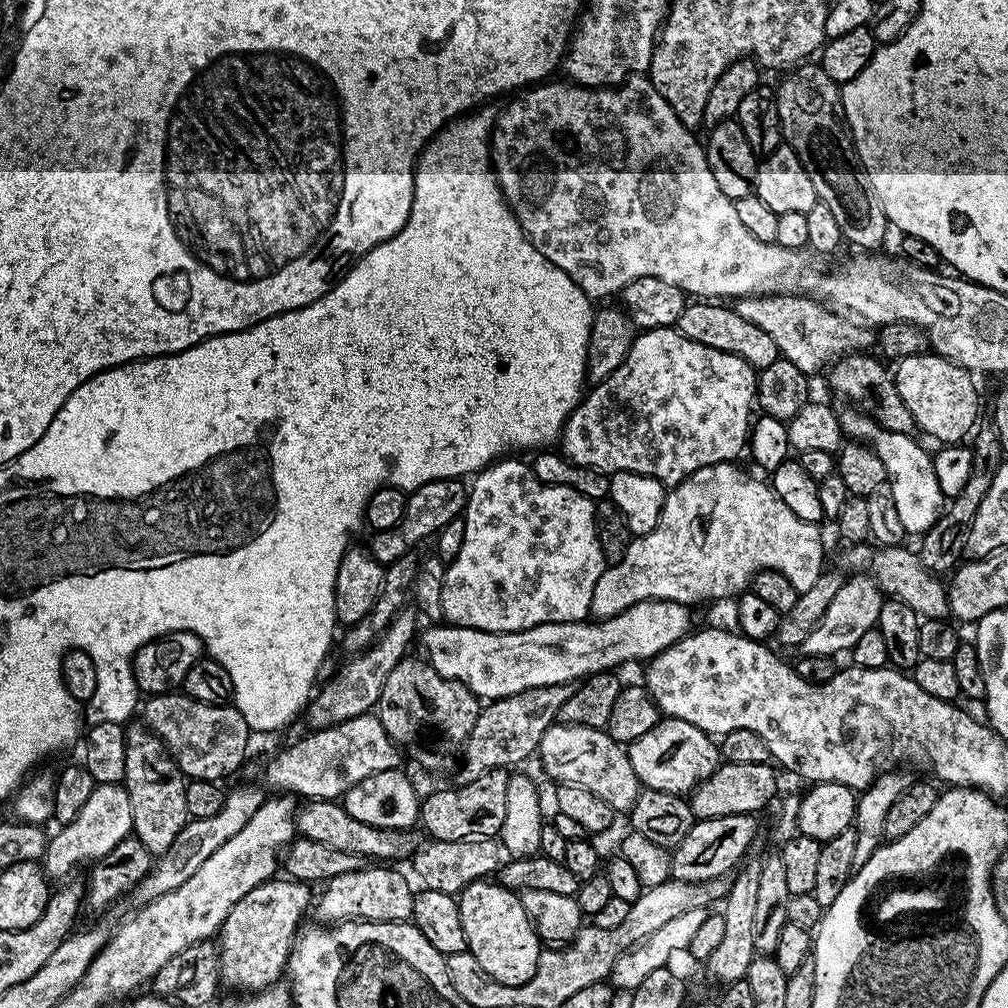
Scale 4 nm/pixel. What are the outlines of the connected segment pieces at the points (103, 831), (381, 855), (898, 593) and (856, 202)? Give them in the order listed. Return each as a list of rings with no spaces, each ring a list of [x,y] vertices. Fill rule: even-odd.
[[[123,783],[97,784],[94,794],[90,794],[90,799],[86,801],[86,806],[78,810],[78,816],[56,831],[60,832],[51,833],[42,857],[42,867],[53,881],[60,882],[71,877],[68,875],[79,864],[88,866],[101,860],[110,854],[110,850],[114,850],[114,846],[118,846],[118,842],[133,835],[130,798]]]
[[[308,800],[301,803],[295,818],[296,830],[300,836],[310,838],[314,842],[322,842],[322,846],[334,846],[334,850],[342,850],[342,854],[365,856],[370,862],[407,861],[422,843],[421,833],[416,830],[366,826],[366,822],[350,818],[343,803],[336,800]]]
[[[867,543],[857,544],[849,547],[848,564],[852,570],[864,570],[868,563],[872,560],[871,575],[880,586],[880,591],[889,597],[906,602],[906,606],[910,606],[910,610],[914,610],[916,615],[926,620],[943,620],[949,615],[948,611],[948,593],[946,584],[939,575],[933,572],[927,572],[920,565],[919,555],[915,551],[912,552],[905,546],[884,546],[872,556],[872,552],[868,549]]]
[[[804,62],[799,65],[795,70],[789,71],[788,76],[781,82],[780,88],[775,89],[776,101],[778,102],[778,118],[780,119],[780,134],[783,143],[788,144],[794,150],[794,154],[798,154],[798,158],[802,158],[802,166],[806,166],[806,174],[810,174],[810,182],[814,182],[814,190],[816,191],[816,199],[819,203],[830,206],[830,210],[834,213],[834,219],[838,222],[838,227],[842,229],[845,241],[850,245],[853,244],[856,248],[864,248],[860,250],[876,250],[880,243],[884,240],[884,235],[890,232],[890,225],[886,214],[882,210],[882,202],[878,202],[878,198],[874,194],[874,190],[870,186],[870,178],[866,174],[864,167],[860,165],[860,155],[856,152],[856,143],[852,141],[852,134],[848,131],[845,121],[842,119],[841,113],[838,111],[840,108],[840,90],[841,85],[833,82],[828,75],[826,75],[816,62]]]

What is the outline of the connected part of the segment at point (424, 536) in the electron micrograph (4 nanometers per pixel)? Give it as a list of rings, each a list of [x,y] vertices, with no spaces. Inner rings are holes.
[[[463,479],[455,480],[431,480],[422,486],[418,486],[408,496],[406,514],[398,526],[394,526],[385,532],[372,532],[372,541],[366,544],[372,557],[379,564],[389,565],[398,562],[407,552],[419,549],[423,540],[431,541],[447,524],[461,519],[464,515],[464,505],[468,503],[468,488]]]

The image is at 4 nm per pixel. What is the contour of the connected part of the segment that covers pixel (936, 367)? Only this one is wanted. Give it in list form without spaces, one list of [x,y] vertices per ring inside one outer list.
[[[921,354],[899,361],[894,368],[894,379],[898,394],[902,394],[902,402],[906,402],[906,410],[914,414],[917,429],[934,439],[936,442],[960,442],[965,439],[968,431],[971,433],[977,427],[976,411],[980,408],[980,396],[976,393],[973,373],[960,364],[947,360],[945,356]]]

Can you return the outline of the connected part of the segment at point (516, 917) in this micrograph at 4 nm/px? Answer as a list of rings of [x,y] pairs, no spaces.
[[[483,879],[466,885],[463,892],[459,893],[458,903],[462,918],[462,930],[466,934],[468,943],[467,951],[472,953],[480,969],[490,978],[494,978],[506,986],[522,986],[526,982],[530,982],[530,978],[534,978],[540,965],[542,941],[536,931],[532,929],[532,923],[526,910],[522,910],[519,895],[513,889],[503,888],[498,882],[489,882],[487,879]]]

